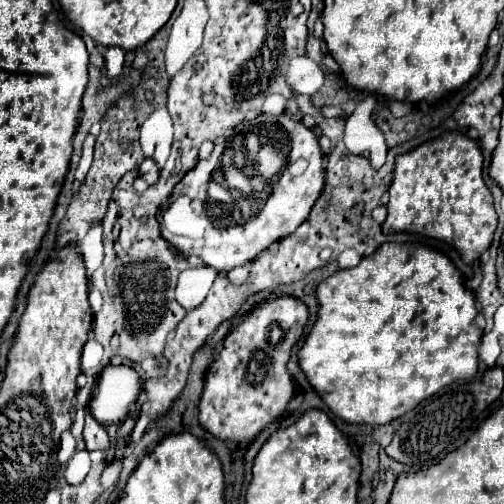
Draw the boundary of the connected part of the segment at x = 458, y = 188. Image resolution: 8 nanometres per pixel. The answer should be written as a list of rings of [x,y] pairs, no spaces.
[[[447,132],[439,140],[423,144],[409,154],[397,156],[393,182],[389,188],[389,202],[387,202],[387,220],[383,222],[383,232],[409,232],[421,234],[425,238],[441,240],[453,246],[465,264],[473,264],[481,258],[481,254],[491,246],[493,234],[497,228],[497,212],[493,206],[493,196],[483,182],[481,176],[483,168],[483,150],[477,140],[471,140],[459,132]]]

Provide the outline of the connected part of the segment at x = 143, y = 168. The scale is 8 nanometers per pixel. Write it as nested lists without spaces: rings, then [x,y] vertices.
[[[145,158],[139,166],[139,176],[147,182],[147,184],[155,184],[159,180],[159,166],[155,164],[155,160]]]

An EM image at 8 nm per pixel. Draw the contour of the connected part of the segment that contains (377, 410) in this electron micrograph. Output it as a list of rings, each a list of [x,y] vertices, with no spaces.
[[[387,242],[379,250],[375,250],[371,256],[365,256],[355,268],[337,270],[333,276],[325,278],[317,286],[317,302],[319,302],[317,322],[313,324],[311,332],[307,334],[303,346],[301,346],[299,354],[297,354],[299,356],[299,366],[305,372],[307,380],[311,382],[311,386],[315,388],[315,392],[333,410],[333,414],[339,416],[341,420],[349,422],[349,424],[371,424],[371,426],[389,424],[391,420],[401,418],[403,414],[413,410],[423,400],[431,398],[443,386],[447,386],[447,384],[451,384],[455,380],[473,378],[477,374],[477,366],[479,366],[477,348],[479,348],[483,332],[475,324],[475,316],[477,316],[475,296],[473,296],[473,292],[469,292],[469,288],[465,288],[463,276],[453,266],[453,262],[445,254],[441,254],[437,250],[431,250],[431,248],[421,246],[421,244],[393,244],[393,242]]]

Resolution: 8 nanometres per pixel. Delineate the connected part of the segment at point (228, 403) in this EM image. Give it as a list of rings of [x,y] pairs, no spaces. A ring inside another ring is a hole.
[[[293,296],[273,298],[253,308],[251,314],[225,338],[221,358],[207,370],[199,404],[199,424],[207,432],[223,442],[253,442],[261,430],[285,412],[293,396],[293,380],[287,372],[287,360],[303,334],[307,318],[307,306],[301,300]]]

